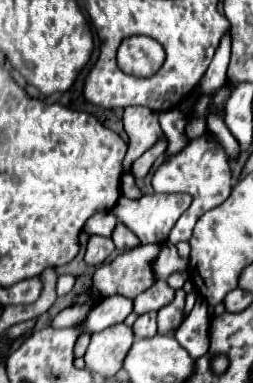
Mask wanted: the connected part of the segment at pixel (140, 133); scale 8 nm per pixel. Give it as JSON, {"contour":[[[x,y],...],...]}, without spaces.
{"contour":[[[126,108],[122,122],[128,134],[128,154],[124,158],[124,166],[130,168],[132,162],[154,146],[154,140],[158,140],[158,114],[148,108]]]}

